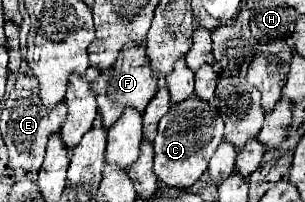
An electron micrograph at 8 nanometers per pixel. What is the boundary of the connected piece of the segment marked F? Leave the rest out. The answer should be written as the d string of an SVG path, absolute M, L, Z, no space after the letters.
M141 42L125 44L125 48L121 48L113 68L103 70L97 76L97 80L93 82L93 90L97 94L97 106L103 116L105 128L109 128L121 116L125 106L135 106L135 108L139 108L139 112L143 112L145 106L149 104L149 100L153 98L153 94L157 92L157 88L159 88L159 84L149 66L149 56L145 52L145 46Z

